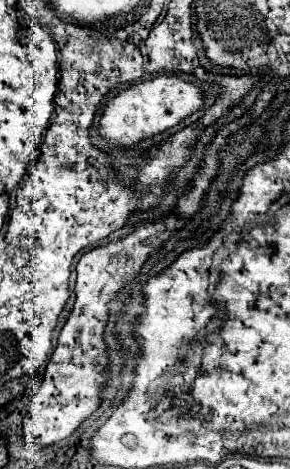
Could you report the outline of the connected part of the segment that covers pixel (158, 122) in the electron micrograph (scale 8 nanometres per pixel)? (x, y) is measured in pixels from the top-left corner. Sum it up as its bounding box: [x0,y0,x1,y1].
[99,78,201,146]

